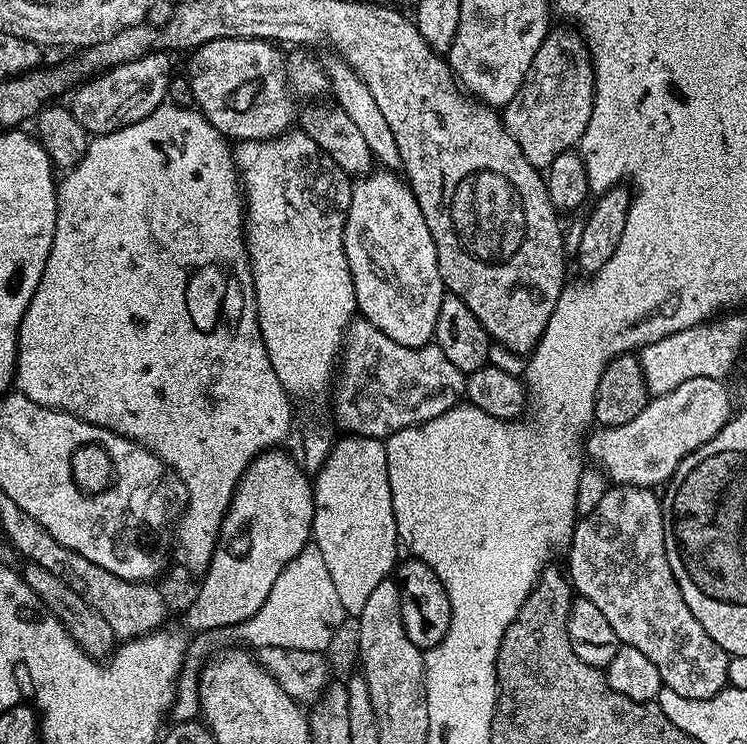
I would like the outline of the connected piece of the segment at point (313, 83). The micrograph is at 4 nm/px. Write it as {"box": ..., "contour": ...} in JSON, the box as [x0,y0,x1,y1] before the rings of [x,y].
{"box":[188,38,329,142],"contour":[[[238,38],[238,39],[214,39],[210,43],[203,44],[202,47],[195,49],[189,56],[190,64],[188,66],[188,76],[190,78],[190,90],[194,98],[193,105],[200,111],[207,121],[219,133],[225,136],[232,142],[239,142],[241,140],[268,140],[272,136],[278,136],[281,132],[289,131],[293,127],[294,121],[298,116],[298,103],[296,104],[296,96],[316,96],[312,98],[320,98],[320,96],[329,91],[329,73],[326,71],[325,65],[322,66],[312,56],[307,56],[307,51],[304,50],[292,50],[288,57],[284,57],[285,49],[277,46],[275,43],[267,40],[251,40],[250,38]]]}

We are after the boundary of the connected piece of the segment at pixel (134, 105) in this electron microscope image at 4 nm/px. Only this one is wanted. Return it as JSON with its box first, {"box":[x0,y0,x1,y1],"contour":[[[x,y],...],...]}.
{"box":[70,50,172,135],"contour":[[[153,50],[142,58],[119,64],[97,73],[74,91],[70,107],[75,118],[91,135],[112,133],[148,117],[165,103],[172,74],[172,60],[167,51]]]}

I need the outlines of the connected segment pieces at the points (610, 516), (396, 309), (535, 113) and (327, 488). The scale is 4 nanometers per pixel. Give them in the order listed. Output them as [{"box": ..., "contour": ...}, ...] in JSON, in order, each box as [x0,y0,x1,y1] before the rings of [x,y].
[{"box":[566,484,728,700],"contour":[[[629,484],[609,487],[602,494],[598,506],[590,514],[580,516],[572,531],[572,543],[566,549],[568,555],[567,575],[570,583],[581,597],[594,602],[602,610],[603,617],[621,645],[642,650],[658,668],[663,687],[682,694],[682,698],[705,700],[723,690],[728,684],[728,653],[702,630],[702,622],[690,614],[690,606],[678,590],[678,582],[666,562],[664,519],[660,509],[661,497],[651,488],[639,488]]]},{"box":[344,170,446,348],"contour":[[[372,170],[353,183],[348,217],[344,223],[344,253],[354,282],[359,315],[382,330],[386,338],[394,338],[398,346],[420,348],[423,344],[433,343],[438,310],[446,289],[438,270],[438,256],[430,226],[426,226],[426,218],[422,218],[422,210],[412,189],[395,171]]]},{"box":[502,27,596,170],"contour":[[[553,27],[549,31],[542,46],[538,46],[538,54],[534,54],[534,62],[530,62],[530,70],[522,86],[518,86],[518,94],[514,94],[514,98],[510,98],[508,105],[502,109],[506,130],[518,142],[526,162],[530,162],[530,166],[537,170],[546,170],[554,162],[554,158],[558,158],[558,154],[579,145],[592,113],[592,89],[596,87],[596,79],[592,73],[588,45],[579,31],[568,28]]]},{"box":[311,434,398,618],"contour":[[[351,434],[341,435],[341,440],[337,439],[328,452],[326,462],[314,473],[314,483],[312,484],[312,497],[314,498],[314,522],[312,523],[311,543],[318,550],[322,550],[322,559],[326,561],[326,570],[330,570],[330,578],[334,582],[334,590],[338,590],[338,602],[342,602],[344,615],[348,618],[359,618],[362,614],[362,606],[366,606],[370,593],[378,586],[378,582],[393,575],[398,564],[398,537],[396,534],[396,523],[394,522],[394,506],[390,498],[390,482],[386,474],[386,450],[384,440],[375,436],[353,436]]]}]

